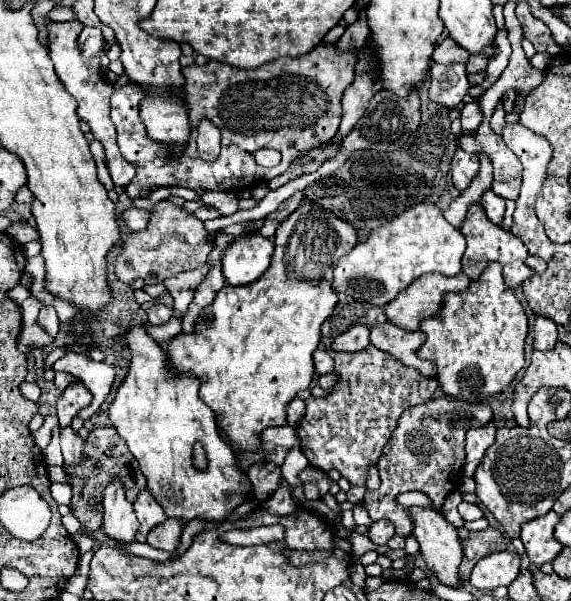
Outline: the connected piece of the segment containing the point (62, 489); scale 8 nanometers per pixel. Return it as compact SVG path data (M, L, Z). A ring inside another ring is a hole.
M52 482L50 485L50 493L59 505L70 506L72 499L72 487L70 484Z

